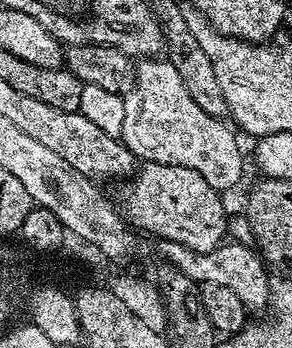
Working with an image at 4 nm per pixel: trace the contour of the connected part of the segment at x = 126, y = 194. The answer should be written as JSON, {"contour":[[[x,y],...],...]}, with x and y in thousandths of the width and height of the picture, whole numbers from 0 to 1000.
{"contour":[[[503,466],[476,474],[452,509],[421,520],[414,534],[418,549],[404,557],[408,572],[401,569],[411,583],[411,612],[462,664],[503,661],[507,670],[531,672],[531,687],[630,701],[630,713],[658,713],[671,724],[726,724],[743,707],[760,704],[777,681],[781,612],[774,615],[771,598],[760,595],[764,560],[733,546],[726,529],[712,529],[712,517],[685,506],[685,494],[658,483]]]}

